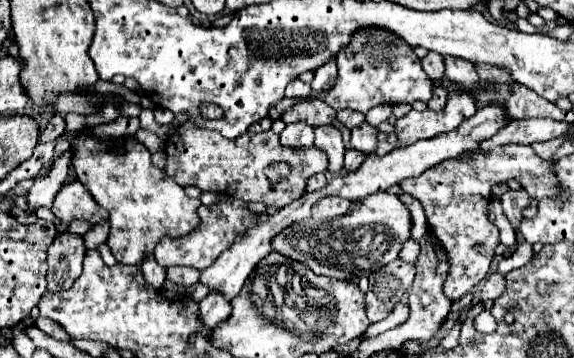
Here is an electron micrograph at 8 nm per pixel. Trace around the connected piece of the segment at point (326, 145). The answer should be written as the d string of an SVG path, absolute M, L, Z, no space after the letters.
M318 126L316 128L316 140L314 146L320 148L322 152L326 152L328 156L328 172L338 174L344 166L344 142L342 142L342 134L336 126Z

